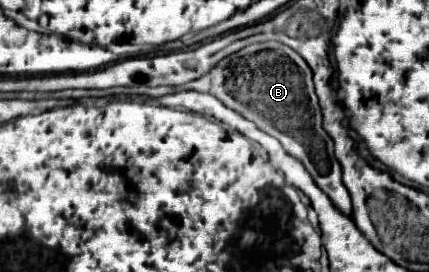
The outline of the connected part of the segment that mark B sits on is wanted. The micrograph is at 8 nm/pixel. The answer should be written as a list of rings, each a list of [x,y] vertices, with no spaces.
[[[277,41],[255,43],[223,59],[217,67],[213,67],[207,75],[203,75],[203,79],[197,79],[195,83],[185,83],[183,87],[157,89],[151,89],[148,85],[114,87],[105,89],[105,95],[108,98],[123,94],[158,98],[169,93],[179,93],[183,89],[211,93],[227,107],[251,119],[259,129],[279,139],[283,149],[303,163],[313,181],[319,185],[323,193],[329,195],[335,207],[351,217],[351,199],[349,191],[341,181],[341,165],[333,155],[333,139],[327,135],[327,131],[323,131],[323,115],[313,87],[313,73],[299,53]]]

